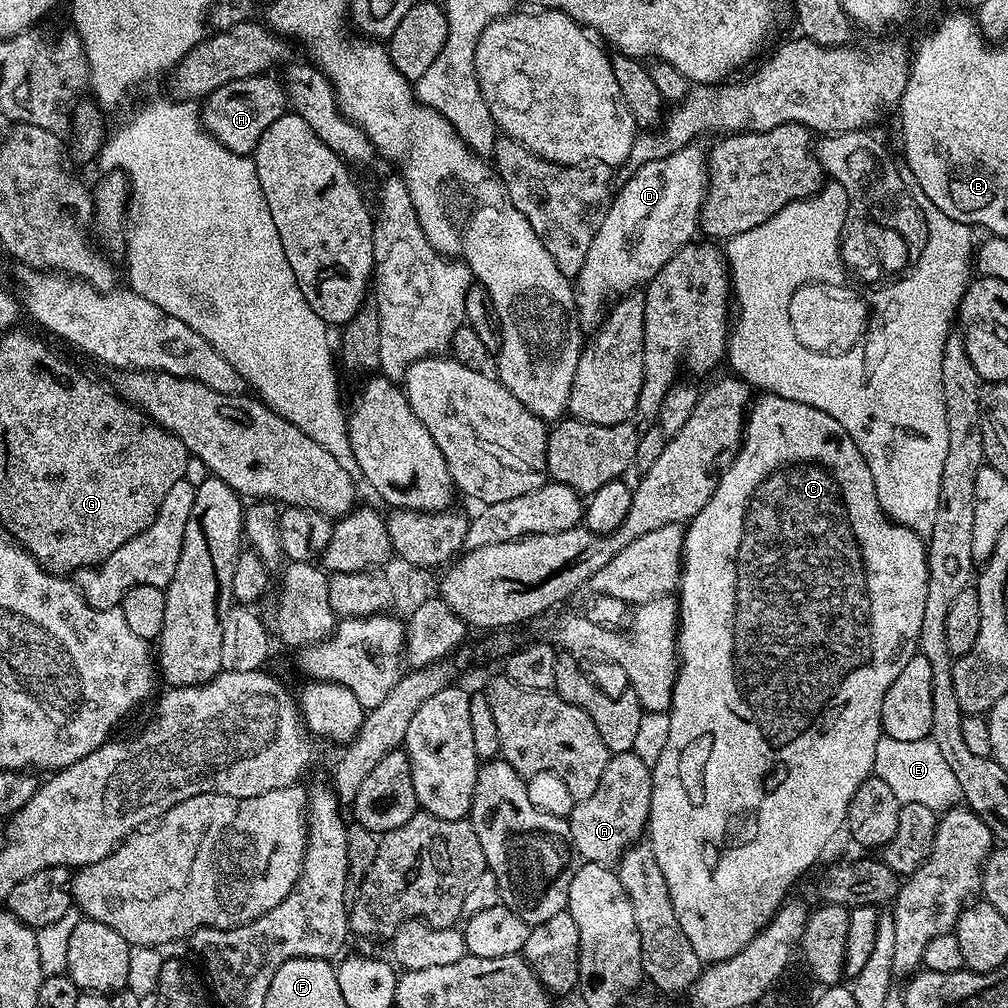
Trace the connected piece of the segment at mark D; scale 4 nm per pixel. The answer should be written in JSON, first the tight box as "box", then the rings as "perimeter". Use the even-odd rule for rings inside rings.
{"box":[574,142,708,325],"perimeter":[[[693,142],[677,152],[657,155],[635,169],[621,188],[619,185],[598,234],[594,234],[594,242],[590,242],[586,262],[574,277],[574,305],[581,325],[599,325],[608,299],[647,285],[680,248],[693,243],[692,235],[700,228],[700,208],[708,192],[708,160],[700,146]]]}

